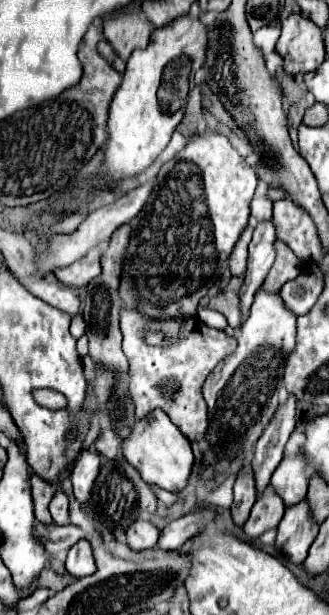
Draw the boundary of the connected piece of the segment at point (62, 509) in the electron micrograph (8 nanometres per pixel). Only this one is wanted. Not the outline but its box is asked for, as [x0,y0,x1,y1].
[50,490,70,524]

